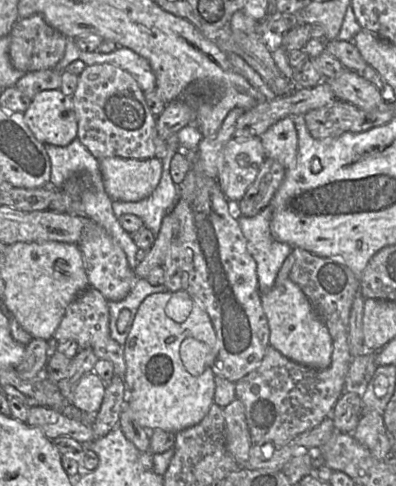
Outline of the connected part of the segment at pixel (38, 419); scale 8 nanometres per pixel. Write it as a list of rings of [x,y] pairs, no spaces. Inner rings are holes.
[[[30,407],[26,422],[30,426],[39,427],[50,440],[59,436],[69,436],[80,443],[94,440],[90,425],[66,417],[50,407]]]

